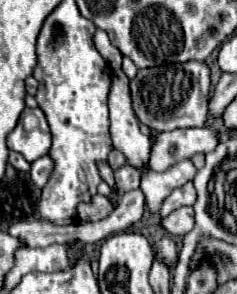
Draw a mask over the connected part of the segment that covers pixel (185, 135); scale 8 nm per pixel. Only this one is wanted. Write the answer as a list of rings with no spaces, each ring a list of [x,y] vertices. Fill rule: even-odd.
[[[212,127],[174,129],[168,133],[160,133],[160,135],[156,135],[156,143],[152,143],[152,155],[148,159],[148,167],[152,167],[152,171],[166,171],[168,167],[172,167],[172,163],[188,159],[194,153],[208,153],[216,145],[218,145],[218,131],[214,131]]]

